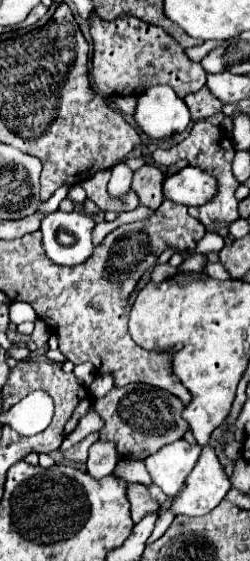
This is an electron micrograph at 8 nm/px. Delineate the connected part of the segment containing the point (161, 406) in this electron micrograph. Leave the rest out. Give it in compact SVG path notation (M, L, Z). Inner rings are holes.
M146 384L112 388L102 400L94 402L94 412L104 420L104 426L98 432L100 440L112 442L118 450L118 458L136 458L140 454L158 452L162 446L180 440L188 430L182 410L184 404L174 394Z

